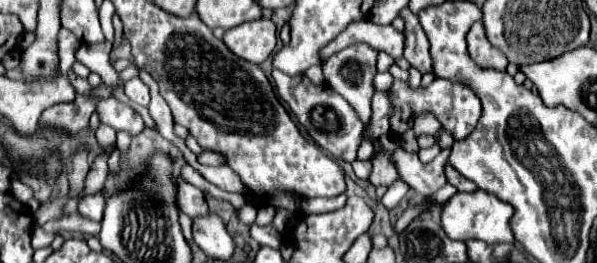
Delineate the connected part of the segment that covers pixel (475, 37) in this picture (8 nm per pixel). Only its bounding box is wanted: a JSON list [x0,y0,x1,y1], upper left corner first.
[467,22,507,70]

